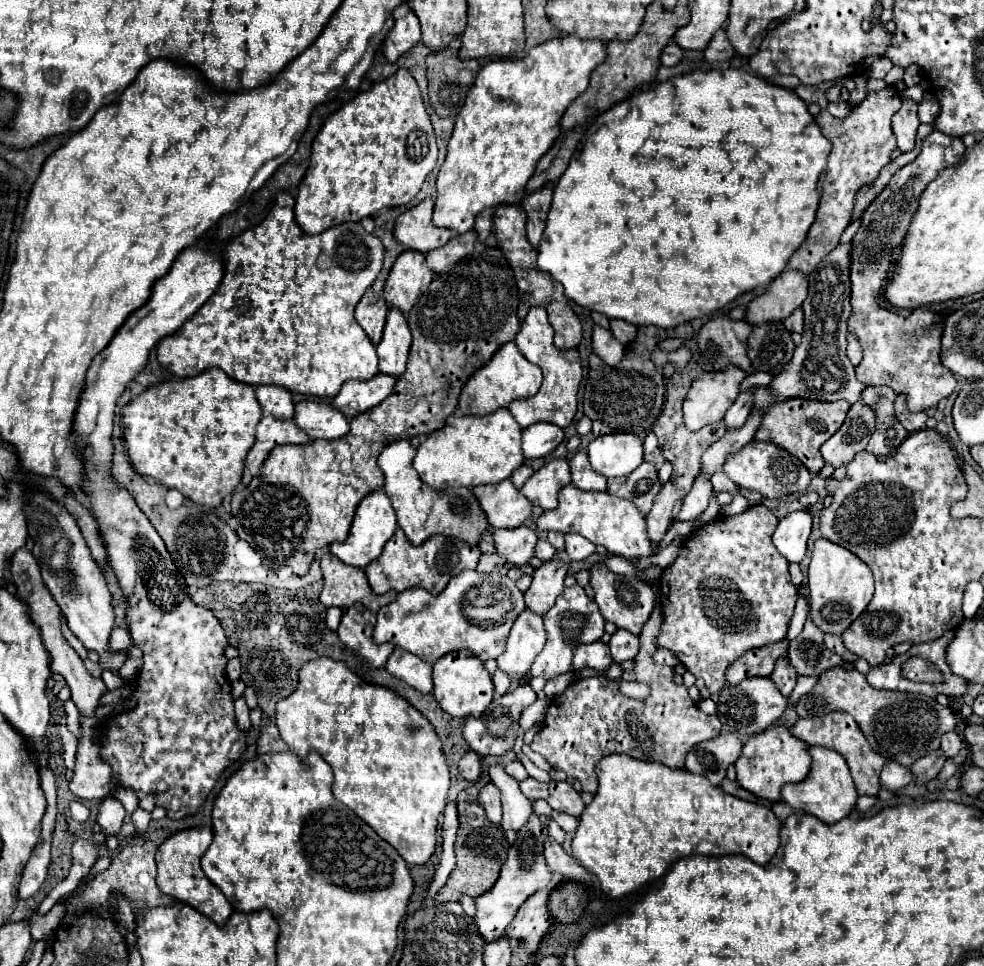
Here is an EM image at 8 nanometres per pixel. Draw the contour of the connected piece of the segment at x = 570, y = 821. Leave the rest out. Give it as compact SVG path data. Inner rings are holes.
M552 812L552 820L554 820L564 832L568 832L568 834L572 834L572 832L576 830L576 826L578 826L578 818L568 816L568 814L564 814L564 812Z

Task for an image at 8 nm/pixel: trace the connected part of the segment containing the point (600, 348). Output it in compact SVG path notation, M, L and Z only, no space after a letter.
M594 326L592 348L608 366L616 366L624 354L624 346L612 336L610 330L606 330L602 326Z

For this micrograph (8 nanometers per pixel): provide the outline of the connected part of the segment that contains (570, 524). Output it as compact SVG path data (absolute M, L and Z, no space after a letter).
M566 484L560 490L560 504L556 510L548 510L538 518L540 530L556 530L562 534L578 532L584 538L588 538L594 544L602 544L610 554L622 556L622 558L646 558L650 554L660 552L662 548L669 546L679 536L688 536L691 533L695 520L673 521L656 550L652 550L648 534L646 534L646 520L644 514L632 506L628 500L620 500L608 492L584 492L576 488L574 484Z

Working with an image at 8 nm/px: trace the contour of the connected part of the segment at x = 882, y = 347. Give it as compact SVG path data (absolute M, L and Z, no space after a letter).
M938 130L928 134L922 140L922 150L916 160L902 166L864 212L862 226L852 240L852 314L848 318L848 328L858 336L864 350L864 358L860 366L856 366L856 374L866 386L886 384L896 394L906 392L908 408L912 412L936 406L942 398L948 398L956 390L956 378L940 362L940 332L944 328L944 316L926 308L916 308L912 316L900 318L880 304L884 302L882 290L890 282L894 262L900 256L900 246L912 220L912 212L916 212L920 194L940 170L956 166L962 160L964 150L966 146L962 138L952 138L948 134L940 134Z

